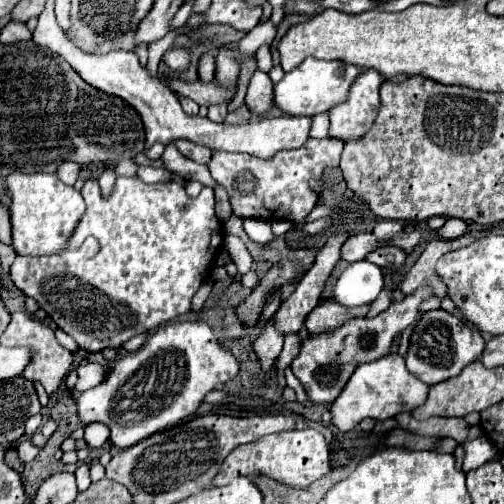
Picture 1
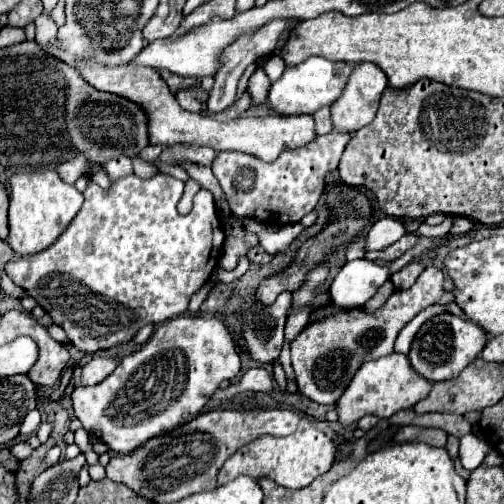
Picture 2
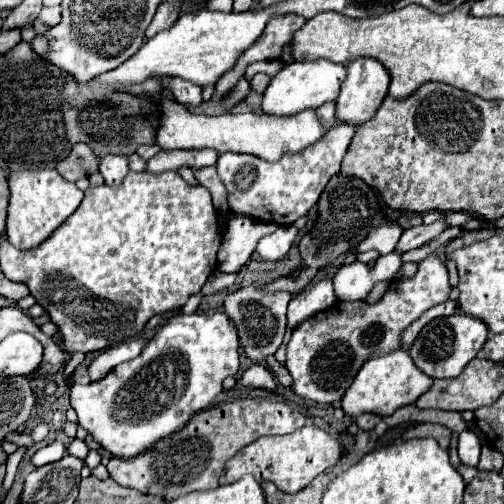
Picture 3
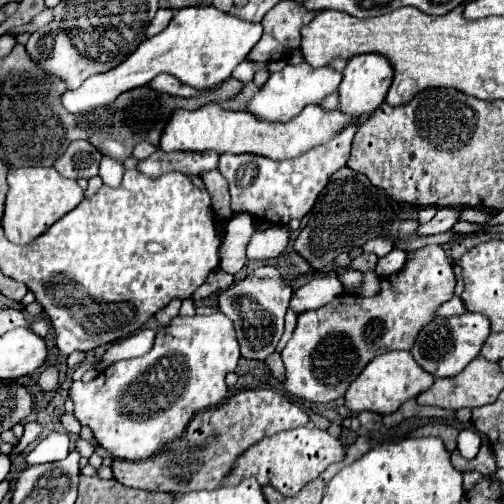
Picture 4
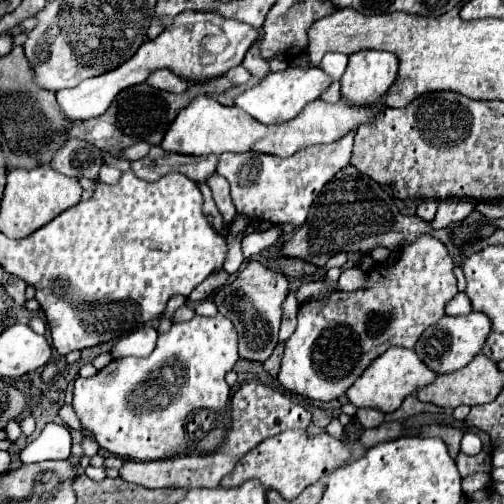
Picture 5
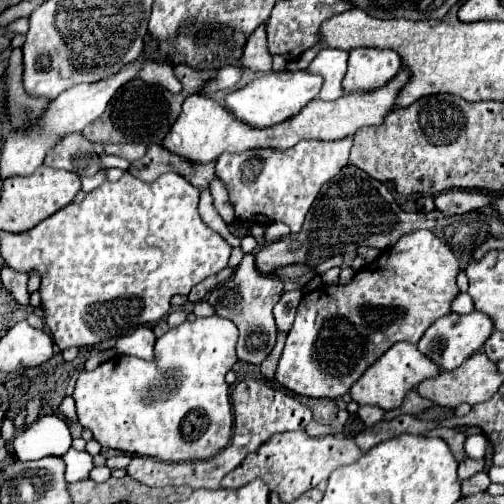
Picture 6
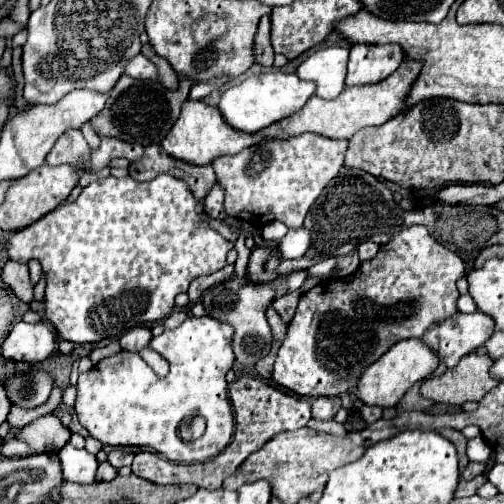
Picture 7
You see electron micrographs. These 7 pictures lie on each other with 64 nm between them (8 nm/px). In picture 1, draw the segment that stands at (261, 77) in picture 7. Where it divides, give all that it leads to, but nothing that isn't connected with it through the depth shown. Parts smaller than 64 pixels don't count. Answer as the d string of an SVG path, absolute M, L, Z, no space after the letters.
M306 58L300 66L286 72L278 84L274 84L274 104L284 114L292 114L292 116L314 116L320 112L328 112L332 106L346 100L348 88L358 74L360 74L358 66L340 60Z

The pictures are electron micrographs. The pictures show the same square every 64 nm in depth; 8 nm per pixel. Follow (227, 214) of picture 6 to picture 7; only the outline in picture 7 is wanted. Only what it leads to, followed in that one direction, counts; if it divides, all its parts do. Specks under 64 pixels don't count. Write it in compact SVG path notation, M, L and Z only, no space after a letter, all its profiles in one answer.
M216 184L210 194L204 198L204 212L212 218L220 220L226 219L226 212L224 212L224 206L222 206L222 200L224 200L224 190Z

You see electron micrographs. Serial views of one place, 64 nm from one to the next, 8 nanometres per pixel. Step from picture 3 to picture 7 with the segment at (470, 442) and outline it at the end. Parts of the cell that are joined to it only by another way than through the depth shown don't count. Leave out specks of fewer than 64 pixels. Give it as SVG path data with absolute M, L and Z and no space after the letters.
M476 436L468 442L468 458L472 462L486 462L490 458L490 454L492 454L492 448L482 436Z

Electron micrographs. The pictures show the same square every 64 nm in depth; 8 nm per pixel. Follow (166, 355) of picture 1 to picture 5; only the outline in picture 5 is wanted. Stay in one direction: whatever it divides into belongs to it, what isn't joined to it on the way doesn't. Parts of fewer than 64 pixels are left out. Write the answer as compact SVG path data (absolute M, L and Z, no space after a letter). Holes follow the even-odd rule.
M216 314L214 318L194 316L188 322L172 324L166 334L158 336L158 344L148 358L116 358L94 376L82 378L78 376L74 382L74 410L80 418L82 428L90 430L100 444L100 448L118 454L122 458L134 460L160 460L178 456L184 452L214 452L224 442L228 430L228 398L230 386L226 384L224 376L234 368L238 360L238 334L234 324L226 318ZM192 410L208 410L216 414L216 428L212 428L200 442L190 444L186 442L186 416Z

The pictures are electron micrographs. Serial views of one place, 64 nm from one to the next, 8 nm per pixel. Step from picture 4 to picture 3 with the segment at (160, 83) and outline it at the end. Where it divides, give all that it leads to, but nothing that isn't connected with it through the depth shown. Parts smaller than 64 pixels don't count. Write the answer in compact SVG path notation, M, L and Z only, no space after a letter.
M164 76L160 82L162 82L162 88L168 88L180 104L198 106L202 102L202 88L196 88L194 84L188 84L186 80Z

